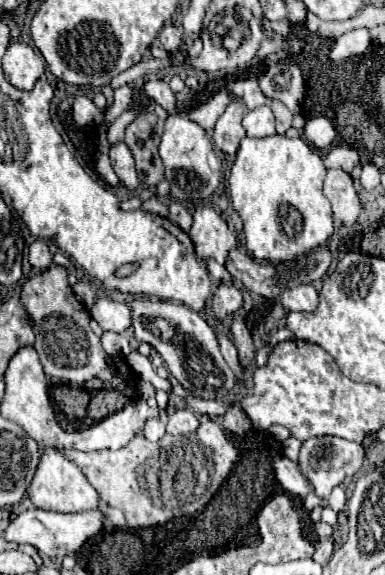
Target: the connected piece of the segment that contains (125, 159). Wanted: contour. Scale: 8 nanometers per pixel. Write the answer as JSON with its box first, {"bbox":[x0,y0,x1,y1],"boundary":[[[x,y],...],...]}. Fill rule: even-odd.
{"bbox":[110,142,138,190],"boundary":[[[118,142],[118,144],[110,146],[110,160],[112,160],[114,172],[118,174],[120,182],[126,188],[134,190],[138,186],[136,166],[134,166],[134,160],[132,160],[132,152],[128,152],[128,146],[124,142]]]}

